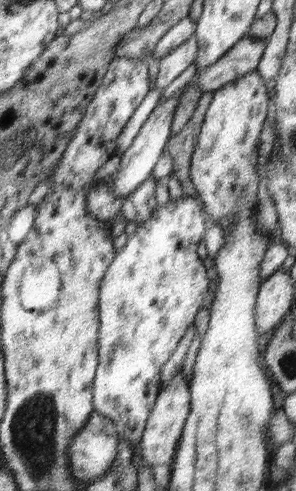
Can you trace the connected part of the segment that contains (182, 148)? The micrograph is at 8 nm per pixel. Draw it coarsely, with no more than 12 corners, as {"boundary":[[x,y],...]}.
{"boundary":[[204,92],[184,128],[166,142],[174,172],[186,192],[191,156],[213,92]]}

